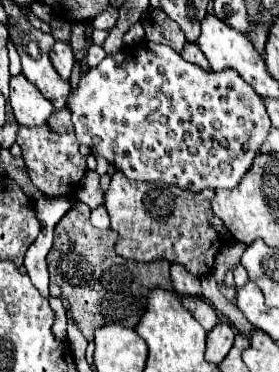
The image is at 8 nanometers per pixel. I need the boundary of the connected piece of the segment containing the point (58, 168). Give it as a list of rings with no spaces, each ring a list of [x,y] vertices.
[[[67,109],[55,111],[41,127],[19,127],[17,143],[23,149],[23,161],[33,185],[49,197],[73,195],[81,187],[81,179],[87,171],[85,159],[79,155],[79,143],[73,133],[71,115]]]

